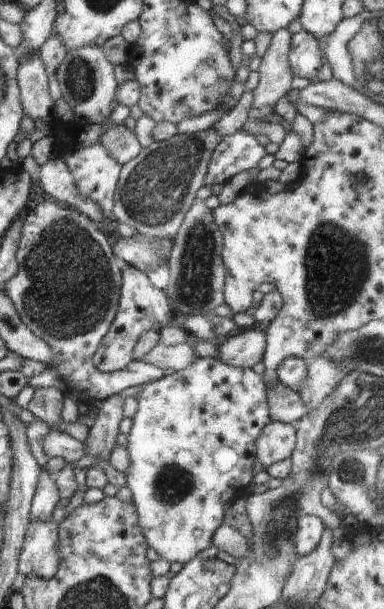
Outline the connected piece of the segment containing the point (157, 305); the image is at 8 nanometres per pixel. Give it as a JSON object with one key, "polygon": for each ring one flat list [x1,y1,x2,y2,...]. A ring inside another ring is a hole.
{"polygon":[[129,265,128,269,124,269,121,280,121,294,113,324,93,355,96,369,106,373,124,369,130,361,134,360,133,349,138,338,148,330,160,331,166,324,170,324,174,315,168,297,163,290,156,288,150,282,144,269]]}

